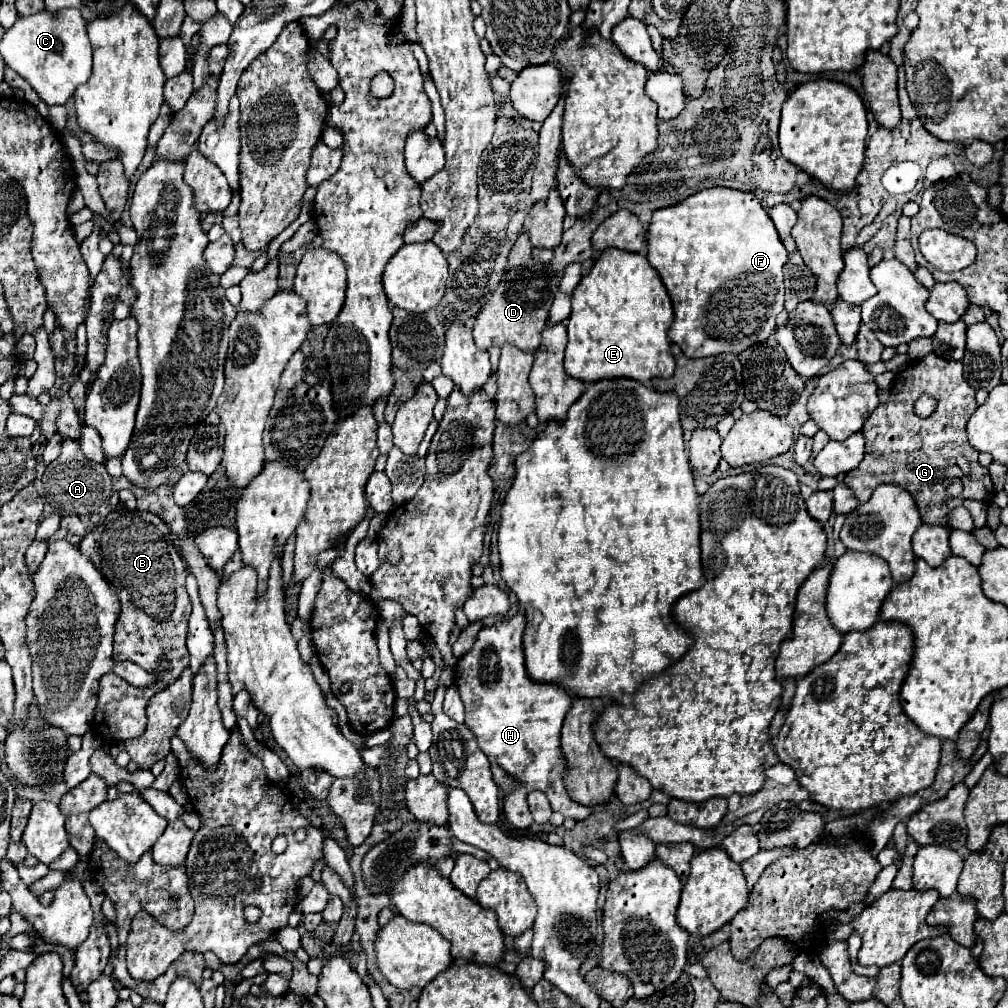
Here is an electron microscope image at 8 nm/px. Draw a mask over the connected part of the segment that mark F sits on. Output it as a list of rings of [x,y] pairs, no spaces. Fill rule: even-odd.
[[[712,187],[712,189],[702,189],[690,197],[686,197],[684,201],[670,205],[670,207],[662,207],[658,211],[654,211],[650,227],[648,227],[648,261],[650,265],[660,273],[668,295],[674,303],[674,323],[668,331],[668,337],[682,349],[684,355],[688,357],[710,357],[710,355],[720,355],[720,353],[742,353],[748,347],[762,343],[764,339],[770,337],[770,333],[774,331],[774,323],[776,323],[776,315],[784,309],[784,275],[782,275],[782,265],[788,259],[788,251],[784,249],[784,245],[780,243],[780,237],[774,229],[772,219],[768,217],[768,213],[764,211],[764,207],[760,205],[758,197],[754,193],[744,193],[738,189],[726,189],[726,187]]]

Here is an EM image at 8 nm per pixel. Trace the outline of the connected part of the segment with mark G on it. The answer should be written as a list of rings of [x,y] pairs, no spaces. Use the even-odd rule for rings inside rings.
[[[930,353],[924,359],[902,369],[896,375],[896,383],[890,389],[888,401],[880,403],[862,427],[862,433],[866,439],[866,455],[856,469],[846,473],[846,479],[844,479],[844,483],[850,489],[854,489],[856,499],[860,503],[866,503],[874,487],[882,483],[900,485],[904,489],[908,487],[908,491],[914,495],[918,503],[924,523],[936,523],[936,525],[946,525],[944,523],[946,513],[962,505],[964,499],[990,501],[994,493],[990,473],[986,467],[980,467],[978,451],[968,443],[968,437],[966,437],[966,421],[978,407],[974,393],[976,391],[962,377],[960,361],[946,361]],[[924,393],[936,399],[936,409],[926,419],[918,417],[914,411],[916,399]],[[950,443],[952,445],[956,443],[956,447],[950,449]],[[958,443],[966,445],[966,461],[970,461],[970,475],[964,475],[964,471],[954,463],[954,459],[962,453],[962,447],[958,447]],[[952,477],[960,477],[964,483],[964,491],[958,497],[946,495],[946,483]]]

